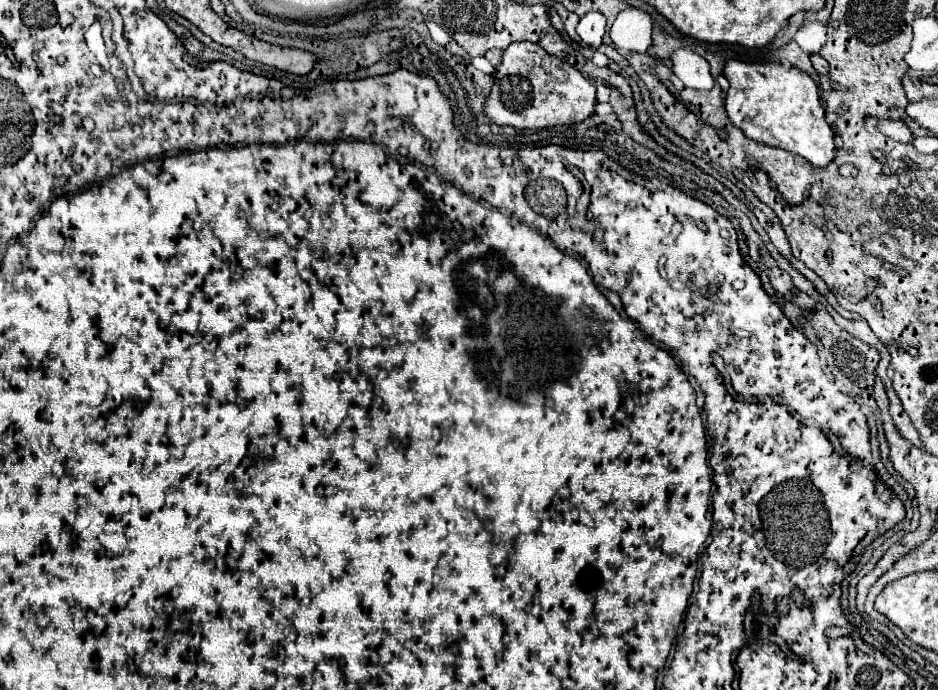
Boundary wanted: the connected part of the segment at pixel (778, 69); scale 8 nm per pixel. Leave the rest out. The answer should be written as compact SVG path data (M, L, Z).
M729 59L723 75L729 81L725 95L727 115L749 139L793 151L819 169L825 169L835 159L835 133L825 121L819 87L807 73L785 69L779 63L743 63Z

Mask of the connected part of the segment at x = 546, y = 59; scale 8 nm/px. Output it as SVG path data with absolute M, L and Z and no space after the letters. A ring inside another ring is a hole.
M519 41L503 49L495 83L485 99L483 113L495 125L517 129L545 129L585 121L595 109L595 87L569 63L551 57L539 45Z

